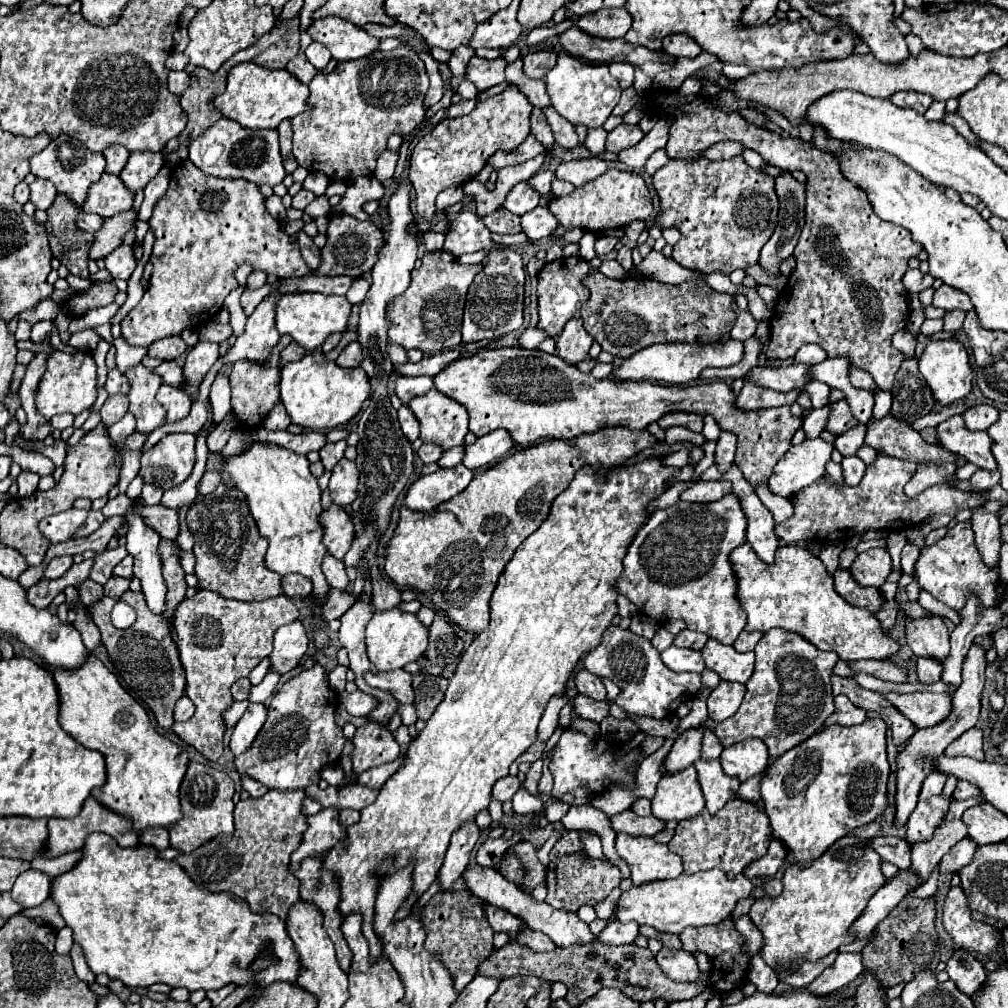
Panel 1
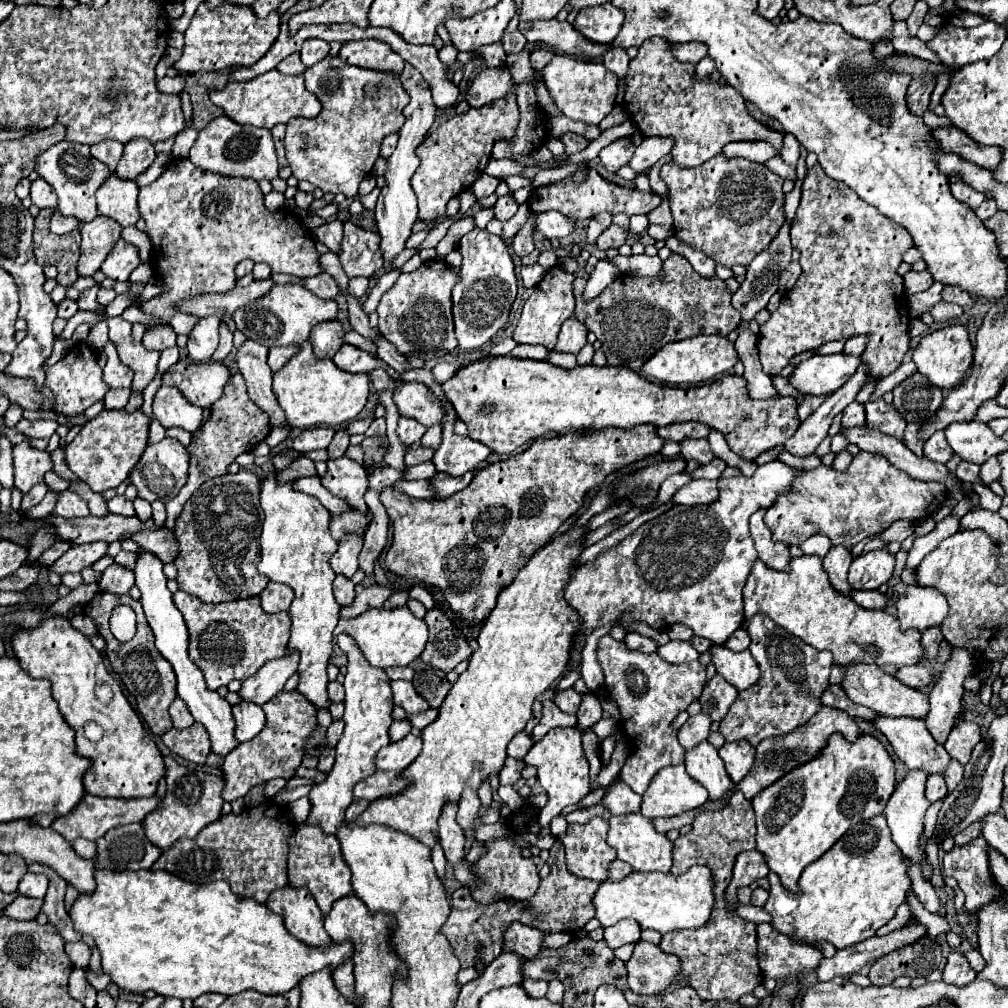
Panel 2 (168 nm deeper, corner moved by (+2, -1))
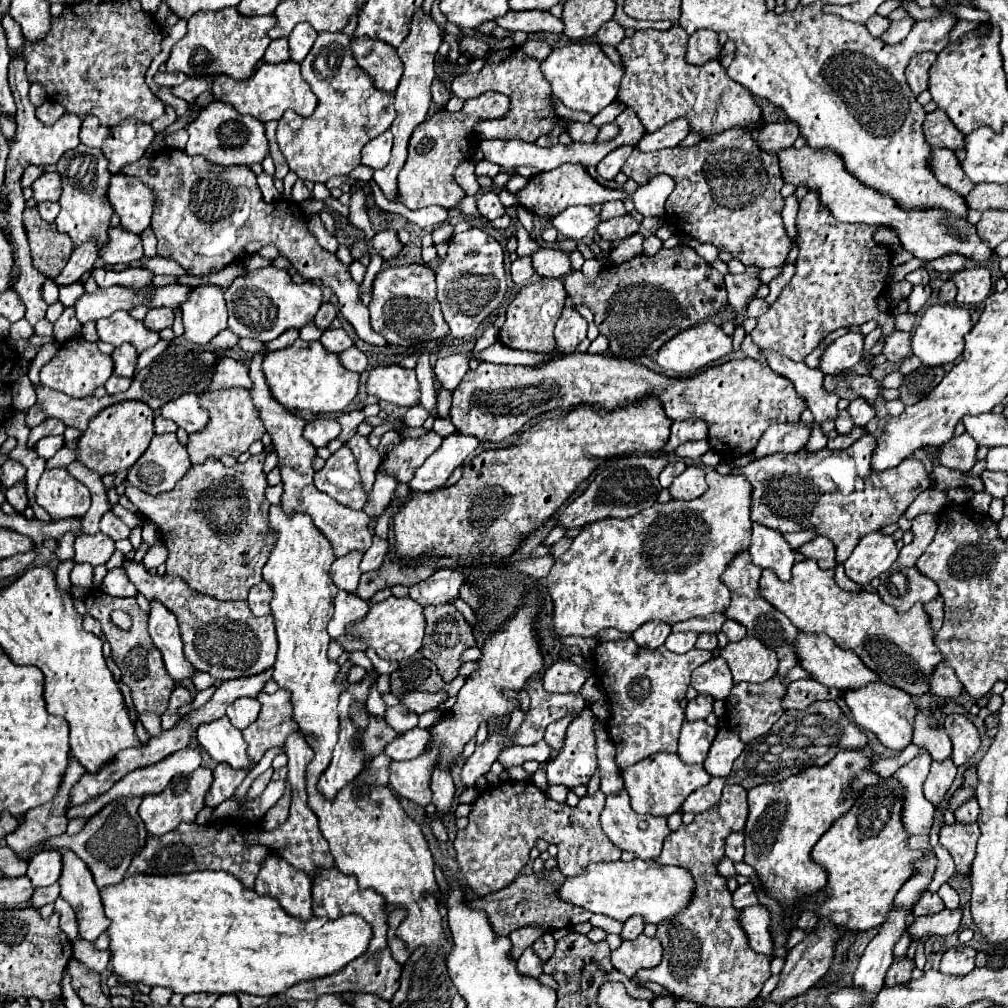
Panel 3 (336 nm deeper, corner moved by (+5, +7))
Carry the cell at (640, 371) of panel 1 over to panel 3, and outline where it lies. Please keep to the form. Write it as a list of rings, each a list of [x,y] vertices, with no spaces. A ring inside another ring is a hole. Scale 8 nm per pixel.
[[[703,322],[703,324],[697,324],[693,328],[687,328],[685,332],[679,332],[673,340],[669,340],[669,344],[663,344],[655,356],[655,362],[661,366],[663,372],[691,376],[691,374],[697,374],[703,366],[727,356],[729,352],[733,352],[731,336],[727,336],[721,330],[721,326],[717,326],[713,322]]]

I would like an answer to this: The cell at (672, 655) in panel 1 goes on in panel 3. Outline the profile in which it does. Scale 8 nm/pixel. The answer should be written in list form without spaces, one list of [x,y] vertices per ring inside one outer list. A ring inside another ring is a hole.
[[[671,632],[667,636],[667,640],[665,640],[665,648],[675,652],[675,654],[685,654],[685,652],[689,652],[693,648],[695,640],[697,640],[695,632],[681,632],[681,634]]]

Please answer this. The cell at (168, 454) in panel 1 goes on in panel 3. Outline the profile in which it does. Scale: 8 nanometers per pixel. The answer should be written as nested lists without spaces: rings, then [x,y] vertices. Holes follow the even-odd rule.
[[[155,434],[145,454],[131,466],[127,480],[135,488],[147,494],[169,492],[191,468],[185,446],[179,444],[177,436]]]

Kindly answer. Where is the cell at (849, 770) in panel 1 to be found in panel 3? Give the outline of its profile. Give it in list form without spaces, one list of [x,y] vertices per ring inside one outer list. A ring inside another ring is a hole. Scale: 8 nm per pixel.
[[[845,750],[845,752],[837,754],[829,764],[825,764],[825,768],[805,768],[805,772],[801,772],[801,774],[797,774],[797,776],[791,776],[789,780],[781,780],[781,784],[761,784],[761,788],[751,788],[751,790],[749,790],[749,818],[747,818],[747,826],[745,826],[745,862],[755,868],[757,876],[759,876],[759,880],[761,880],[761,884],[763,884],[763,888],[769,890],[769,894],[771,894],[773,898],[777,898],[777,900],[785,906],[785,910],[787,910],[787,924],[789,924],[789,918],[791,918],[793,910],[795,910],[797,904],[799,904],[797,898],[805,896],[805,894],[801,894],[801,892],[815,892],[815,890],[821,890],[821,888],[825,886],[825,882],[827,882],[827,876],[821,874],[821,868],[811,860],[811,854],[809,854],[811,848],[813,848],[813,846],[817,844],[817,840],[833,826],[833,822],[835,822],[839,816],[847,814],[847,812],[853,808],[855,800],[861,796],[861,792],[865,792],[865,788],[873,786],[873,784],[879,784],[881,776],[879,776],[875,770],[871,770],[871,764],[873,764],[873,758],[865,756],[863,750]]]

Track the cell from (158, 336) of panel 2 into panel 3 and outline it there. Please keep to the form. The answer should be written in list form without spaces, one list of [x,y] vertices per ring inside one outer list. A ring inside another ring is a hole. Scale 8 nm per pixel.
[[[153,308],[147,312],[143,324],[153,330],[153,332],[161,332],[163,328],[171,328],[173,324],[173,310],[169,308]]]

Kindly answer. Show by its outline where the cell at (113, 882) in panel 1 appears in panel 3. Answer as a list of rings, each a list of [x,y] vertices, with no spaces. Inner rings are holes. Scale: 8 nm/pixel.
[[[191,872],[191,874],[173,874],[173,876],[149,876],[149,874],[137,874],[137,876],[127,876],[121,880],[121,884],[113,884],[109,888],[101,888],[101,902],[105,916],[111,920],[109,924],[109,952],[111,952],[111,968],[113,974],[121,978],[125,984],[147,984],[147,986],[167,986],[173,992],[179,992],[183,996],[193,994],[193,992],[217,992],[217,994],[227,994],[227,992],[247,992],[255,996],[273,996],[279,992],[285,992],[289,986],[301,982],[301,980],[313,980],[321,976],[329,976],[333,972],[339,972],[347,962],[355,960],[361,956],[371,940],[371,926],[361,918],[361,916],[343,916],[337,920],[323,920],[313,916],[313,920],[297,920],[291,918],[275,898],[271,896],[259,896],[255,890],[245,888],[235,876],[227,872]]]

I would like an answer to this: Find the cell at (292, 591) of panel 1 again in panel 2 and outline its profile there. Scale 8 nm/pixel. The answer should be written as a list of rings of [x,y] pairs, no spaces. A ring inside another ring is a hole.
[[[268,582],[268,586],[260,594],[262,610],[268,612],[268,614],[276,614],[276,612],[288,610],[288,604],[290,602],[292,602],[292,588],[284,586],[284,584]]]

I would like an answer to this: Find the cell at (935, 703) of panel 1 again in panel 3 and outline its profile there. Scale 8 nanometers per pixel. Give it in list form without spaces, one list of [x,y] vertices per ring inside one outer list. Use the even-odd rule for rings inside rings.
[[[799,632],[797,638],[797,656],[801,660],[801,666],[813,674],[815,680],[819,680],[825,686],[831,688],[839,688],[839,690],[849,690],[849,688],[863,688],[865,684],[871,682],[881,682],[881,678],[863,664],[863,660],[851,652],[851,650],[843,650],[839,648],[829,636],[815,636],[815,634],[805,634]]]

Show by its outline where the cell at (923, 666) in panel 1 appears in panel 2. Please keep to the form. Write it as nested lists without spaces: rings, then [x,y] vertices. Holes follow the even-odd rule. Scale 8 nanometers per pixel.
[[[930,626],[930,628],[926,628],[922,632],[922,646],[928,652],[928,662],[934,662],[936,652],[940,648],[940,642],[942,642],[942,630],[940,630],[940,626]]]

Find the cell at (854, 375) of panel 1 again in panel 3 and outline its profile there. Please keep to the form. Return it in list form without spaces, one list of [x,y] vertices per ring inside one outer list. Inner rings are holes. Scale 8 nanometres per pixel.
[[[847,332],[823,350],[819,358],[819,370],[823,374],[839,376],[849,368],[853,368],[855,364],[859,364],[861,350],[863,350],[863,336]]]

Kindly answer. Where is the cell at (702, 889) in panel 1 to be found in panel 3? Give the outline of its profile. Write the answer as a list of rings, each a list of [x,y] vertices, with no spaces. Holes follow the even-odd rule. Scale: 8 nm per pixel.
[[[635,858],[631,862],[605,862],[589,864],[587,874],[569,878],[559,888],[559,896],[575,906],[583,906],[593,914],[605,914],[619,922],[625,922],[629,916],[643,916],[647,924],[659,924],[683,912],[693,900],[693,876],[687,868],[661,866],[655,860]]]

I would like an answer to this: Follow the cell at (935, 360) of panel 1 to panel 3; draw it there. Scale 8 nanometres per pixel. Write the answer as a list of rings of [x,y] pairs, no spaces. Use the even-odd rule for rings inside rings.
[[[937,304],[925,310],[925,314],[919,320],[919,326],[911,338],[911,352],[925,364],[925,366],[947,366],[953,364],[965,344],[965,334],[973,328],[971,316],[965,308],[951,306],[951,304]]]

